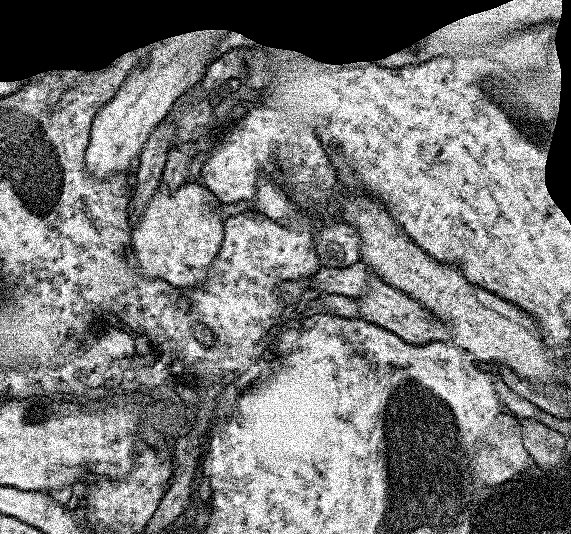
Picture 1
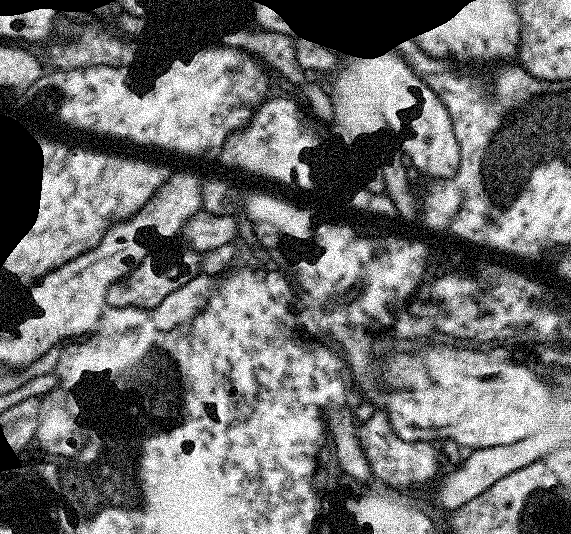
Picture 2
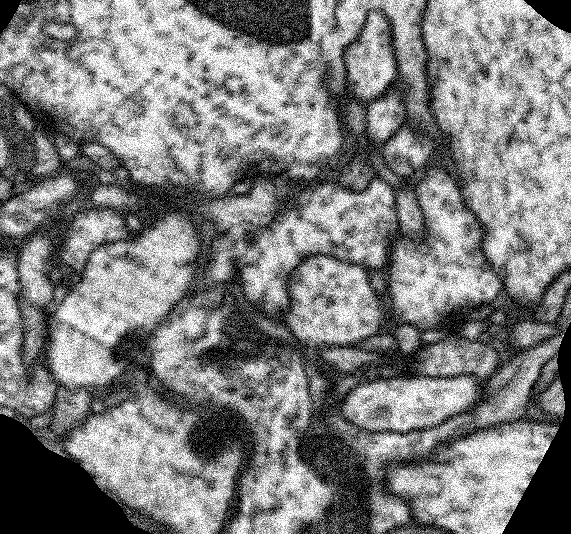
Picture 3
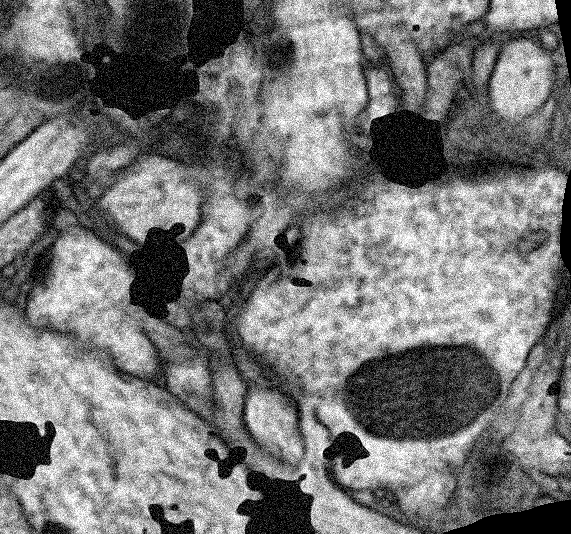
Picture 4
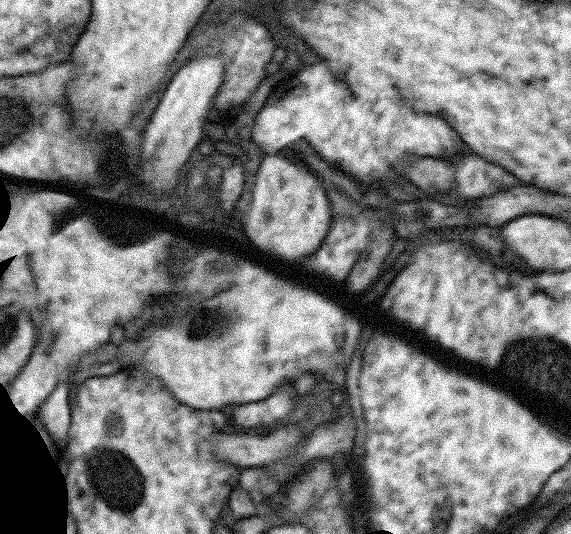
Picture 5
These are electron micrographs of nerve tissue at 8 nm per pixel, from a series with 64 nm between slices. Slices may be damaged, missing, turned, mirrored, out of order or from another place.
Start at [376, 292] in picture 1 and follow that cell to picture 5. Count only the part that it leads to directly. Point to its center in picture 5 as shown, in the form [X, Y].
[550, 244]

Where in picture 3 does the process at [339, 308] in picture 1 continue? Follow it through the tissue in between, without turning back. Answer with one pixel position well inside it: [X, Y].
[355, 115]

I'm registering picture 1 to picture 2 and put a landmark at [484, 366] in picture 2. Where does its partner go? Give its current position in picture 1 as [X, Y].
[83, 418]

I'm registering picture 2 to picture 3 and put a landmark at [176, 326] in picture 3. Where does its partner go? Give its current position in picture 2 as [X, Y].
[475, 325]

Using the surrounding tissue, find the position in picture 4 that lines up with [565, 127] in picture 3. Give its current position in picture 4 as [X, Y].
[77, 486]

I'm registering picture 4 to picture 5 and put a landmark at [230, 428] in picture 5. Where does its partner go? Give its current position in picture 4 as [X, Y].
[385, 64]

